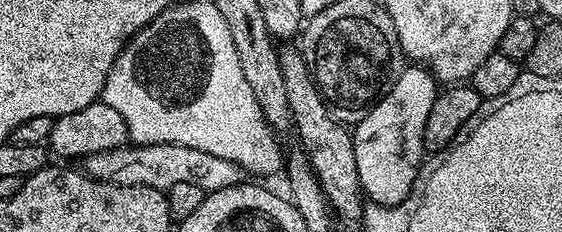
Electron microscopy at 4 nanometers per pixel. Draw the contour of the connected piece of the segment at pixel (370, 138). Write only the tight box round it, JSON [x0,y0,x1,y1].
[352,64,439,205]

